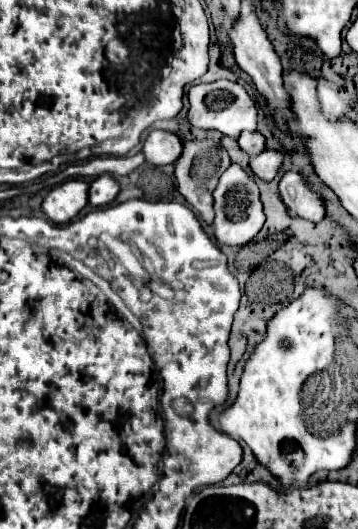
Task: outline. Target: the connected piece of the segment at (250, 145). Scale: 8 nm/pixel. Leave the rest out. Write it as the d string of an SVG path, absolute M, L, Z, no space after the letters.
M243 132L239 138L237 138L237 144L243 152L247 152L249 156L255 156L259 152L265 150L265 138L259 134L259 132Z

